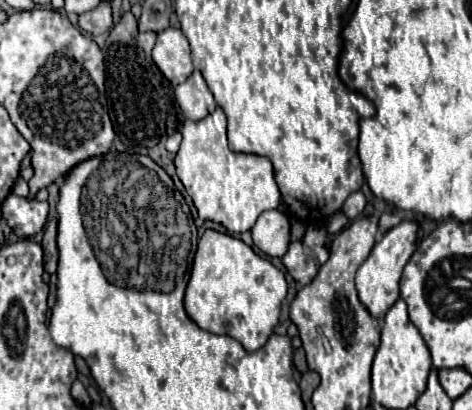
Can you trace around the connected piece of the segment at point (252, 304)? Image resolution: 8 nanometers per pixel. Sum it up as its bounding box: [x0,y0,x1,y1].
[185,230,285,352]

